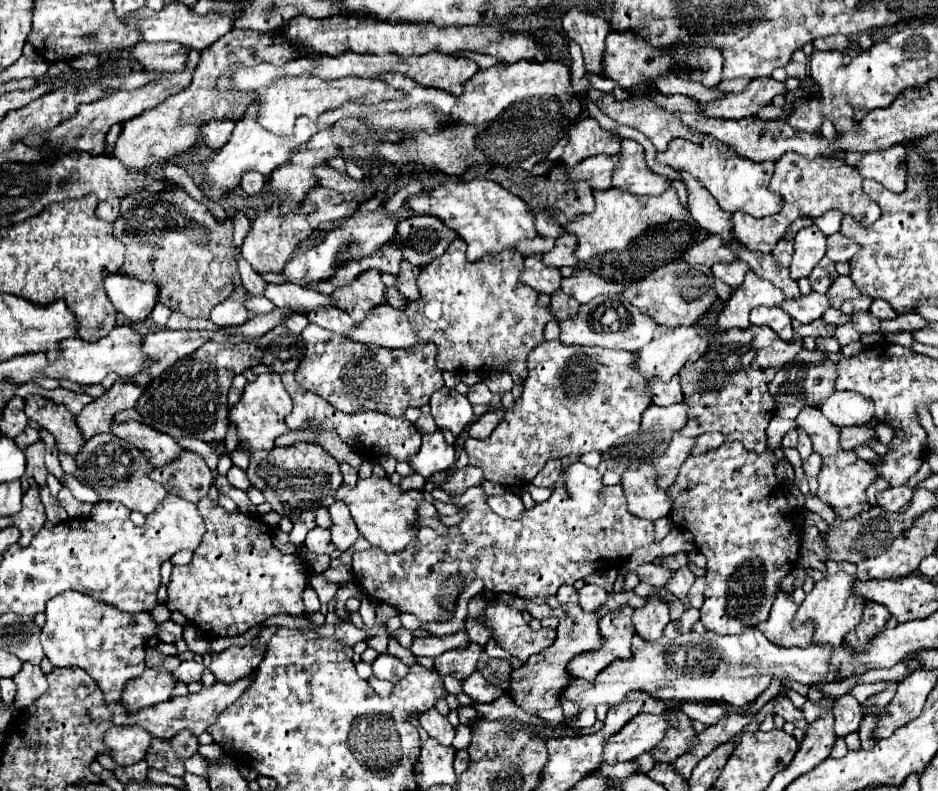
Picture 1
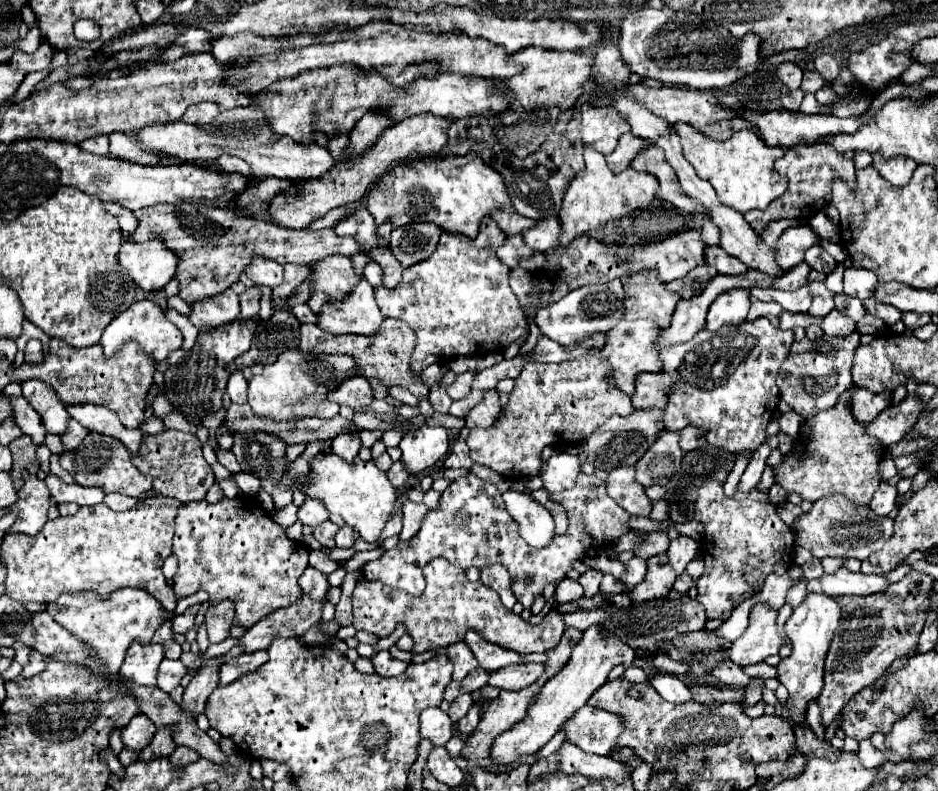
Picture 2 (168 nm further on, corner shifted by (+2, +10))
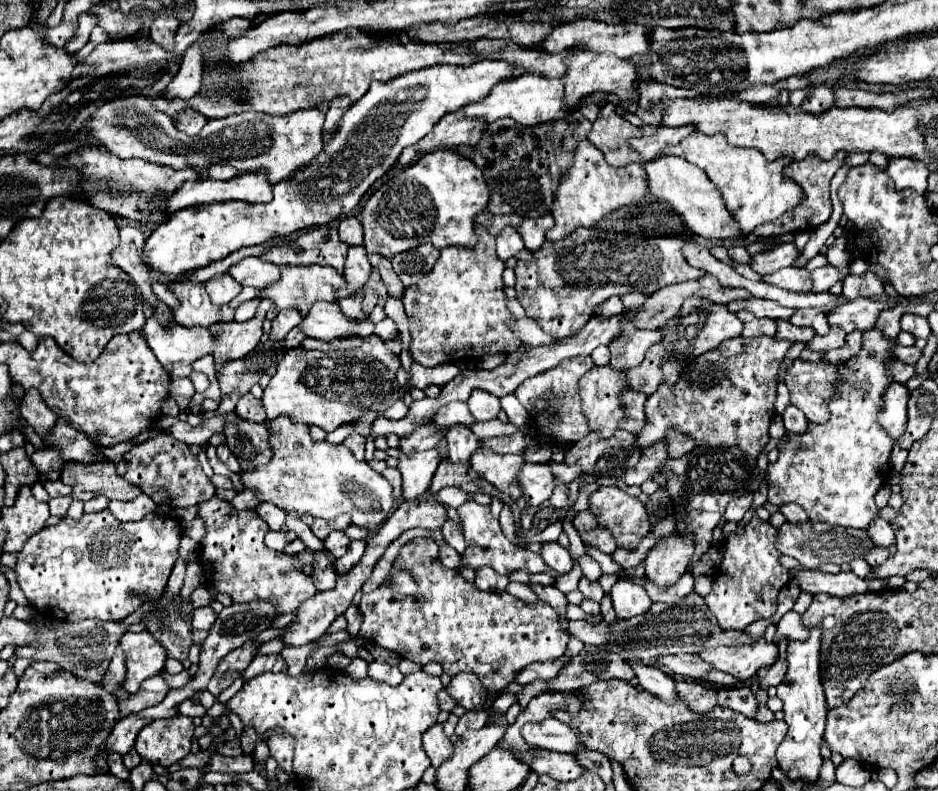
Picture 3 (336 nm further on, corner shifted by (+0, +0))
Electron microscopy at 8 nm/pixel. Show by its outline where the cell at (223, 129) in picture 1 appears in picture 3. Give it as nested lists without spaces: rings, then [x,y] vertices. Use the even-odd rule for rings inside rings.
[[[191,107],[185,109],[183,113],[179,113],[177,119],[175,119],[177,129],[183,131],[183,133],[187,133],[187,135],[191,135],[191,137],[195,137],[203,129],[205,123],[207,123],[207,117],[201,115],[201,113],[197,113],[197,111],[193,111]]]

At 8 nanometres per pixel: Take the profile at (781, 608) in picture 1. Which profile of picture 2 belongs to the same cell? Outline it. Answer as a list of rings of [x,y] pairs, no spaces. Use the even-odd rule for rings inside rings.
[[[757,603],[751,613],[749,613],[749,627],[745,629],[745,633],[731,645],[731,655],[729,659],[741,667],[745,665],[753,665],[753,663],[761,663],[765,657],[769,655],[777,655],[779,649],[783,645],[789,645],[789,639],[783,639],[781,635],[777,635],[777,611],[773,607],[769,607],[767,603]]]

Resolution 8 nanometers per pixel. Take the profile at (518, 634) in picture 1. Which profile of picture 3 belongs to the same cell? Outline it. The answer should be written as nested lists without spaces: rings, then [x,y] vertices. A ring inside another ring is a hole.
[[[413,539],[405,543],[399,555],[395,557],[393,567],[409,571],[419,591],[415,595],[397,593],[389,587],[387,583],[389,577],[387,577],[373,593],[363,593],[359,603],[359,611],[363,617],[359,635],[375,645],[381,645],[397,653],[401,659],[409,659],[419,665],[427,665],[435,661],[443,667],[443,671],[449,677],[455,677],[457,673],[473,673],[481,679],[487,693],[495,695],[507,689],[509,683],[515,681],[517,673],[527,665],[535,661],[555,661],[567,649],[569,633],[559,629],[559,617],[551,605],[543,601],[527,605],[505,591],[489,593],[489,591],[475,589],[475,583],[465,581],[457,569],[445,569],[441,565],[437,543],[431,539]]]

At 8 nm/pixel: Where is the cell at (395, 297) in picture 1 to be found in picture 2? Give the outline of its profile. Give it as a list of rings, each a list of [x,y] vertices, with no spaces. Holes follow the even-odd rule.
[[[371,261],[371,263],[365,267],[363,275],[365,275],[365,279],[367,279],[373,287],[381,287],[381,285],[383,285],[383,271],[379,269],[379,265],[377,265],[375,261]]]

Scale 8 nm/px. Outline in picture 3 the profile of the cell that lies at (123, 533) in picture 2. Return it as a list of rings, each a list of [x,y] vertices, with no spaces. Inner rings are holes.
[[[109,509],[101,513],[83,513],[81,519],[63,517],[57,525],[39,531],[23,545],[15,567],[19,575],[19,587],[23,589],[29,605],[53,619],[121,621],[143,603],[143,595],[157,599],[165,591],[171,569],[179,557],[177,549],[181,535],[183,527],[177,519],[157,513],[149,513],[135,523],[121,523]]]

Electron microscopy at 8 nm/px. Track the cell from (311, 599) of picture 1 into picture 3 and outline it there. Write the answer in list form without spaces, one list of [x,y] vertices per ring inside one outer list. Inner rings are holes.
[[[327,565],[327,567],[315,567],[311,577],[313,577],[313,583],[315,583],[317,591],[325,591],[325,589],[333,587],[333,583],[337,581],[337,573],[333,571],[331,565]]]

